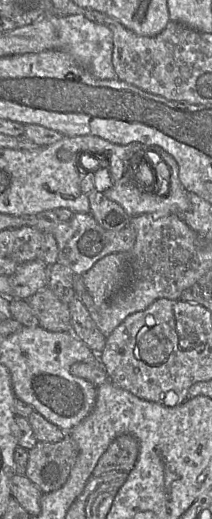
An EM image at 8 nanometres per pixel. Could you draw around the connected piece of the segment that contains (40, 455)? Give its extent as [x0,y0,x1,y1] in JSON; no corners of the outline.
[25,434,79,493]

